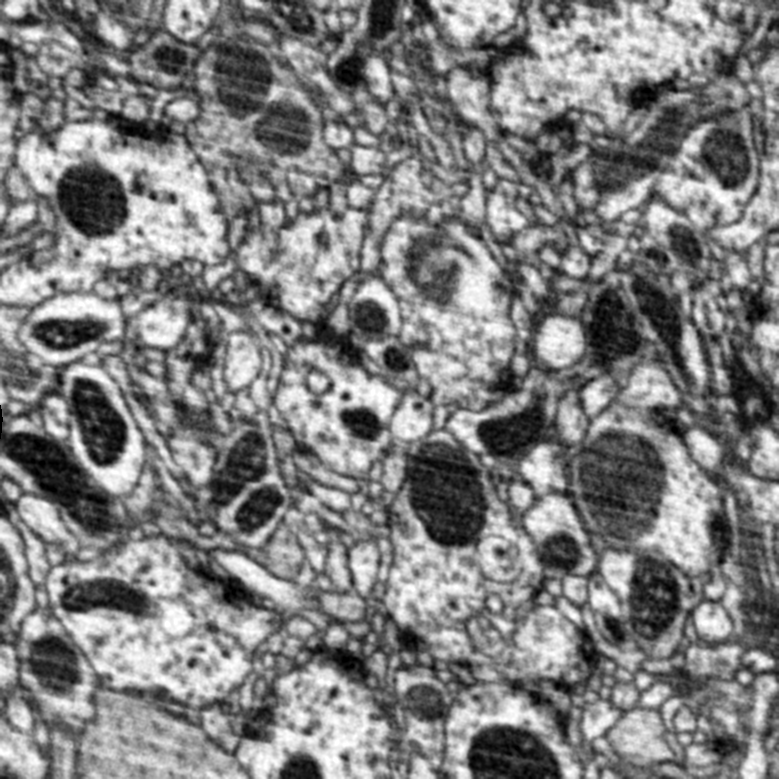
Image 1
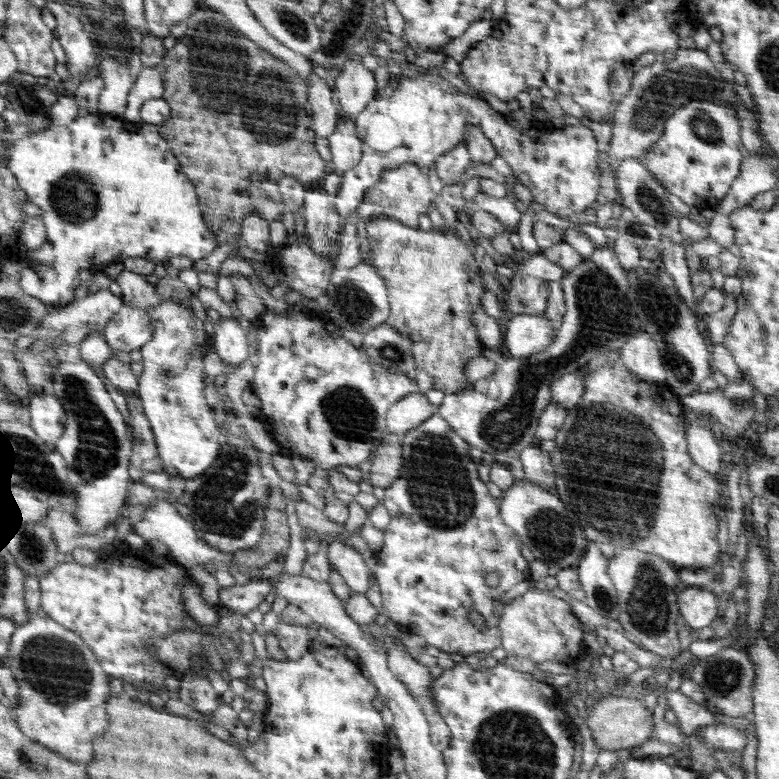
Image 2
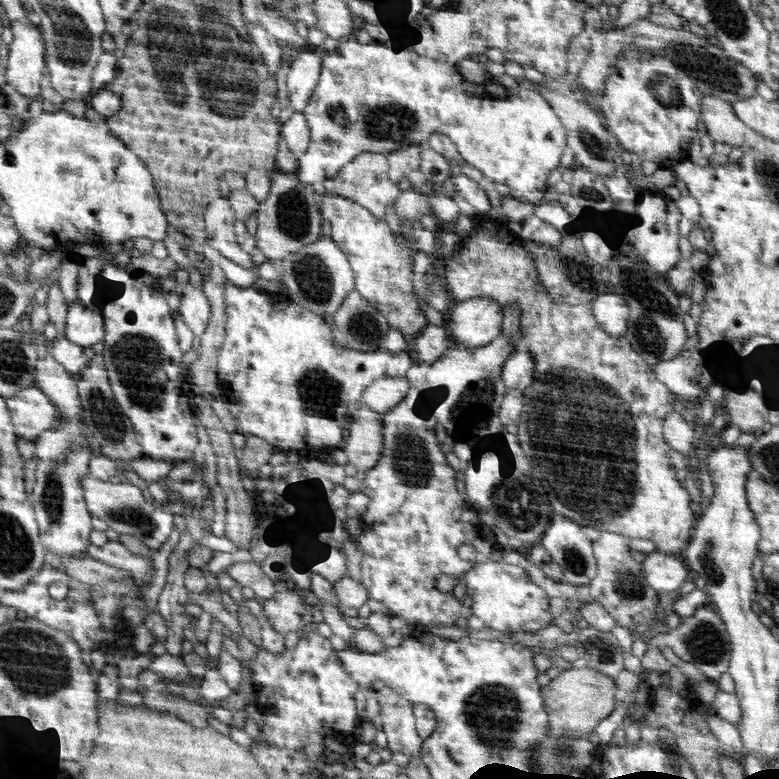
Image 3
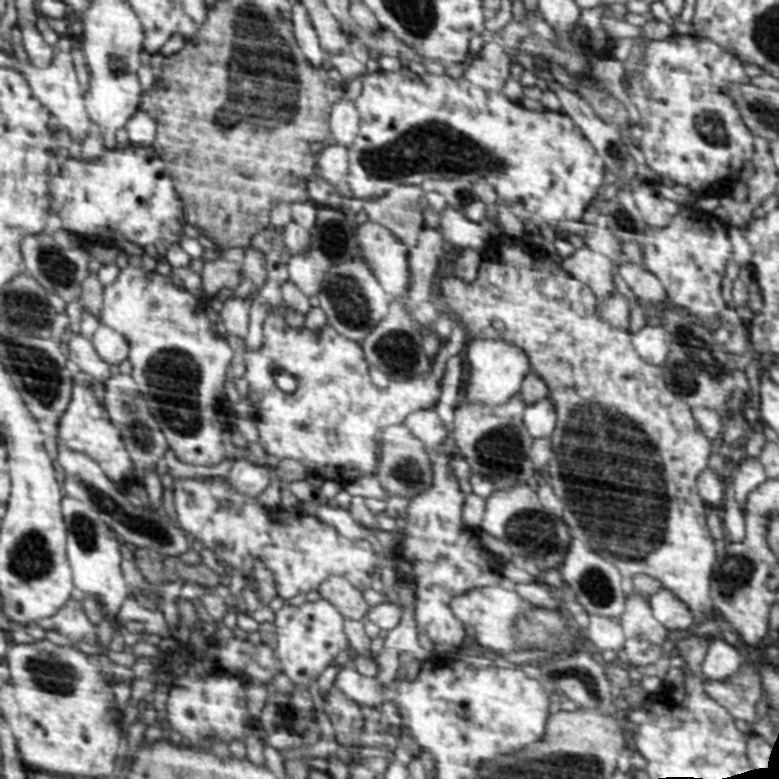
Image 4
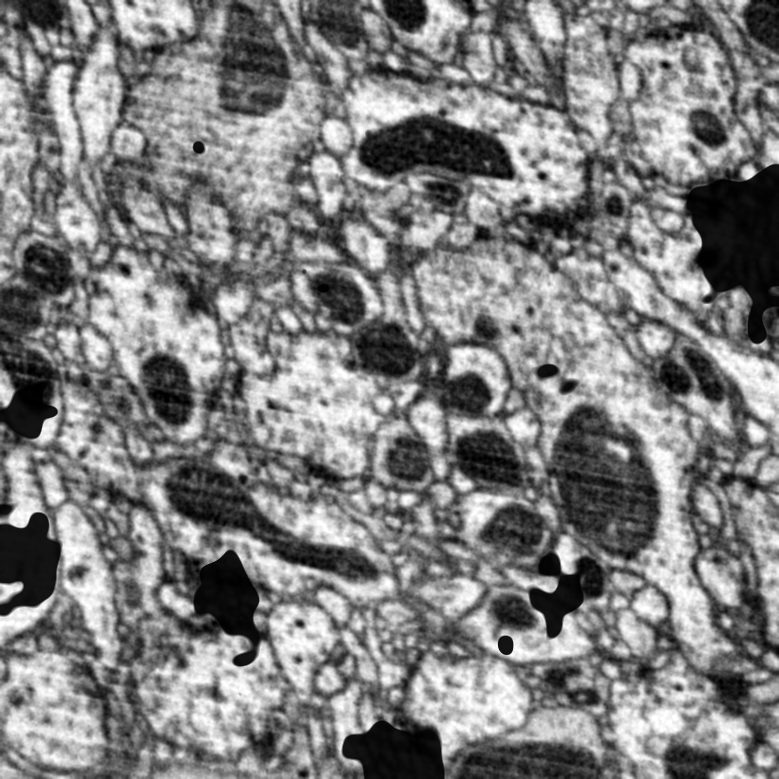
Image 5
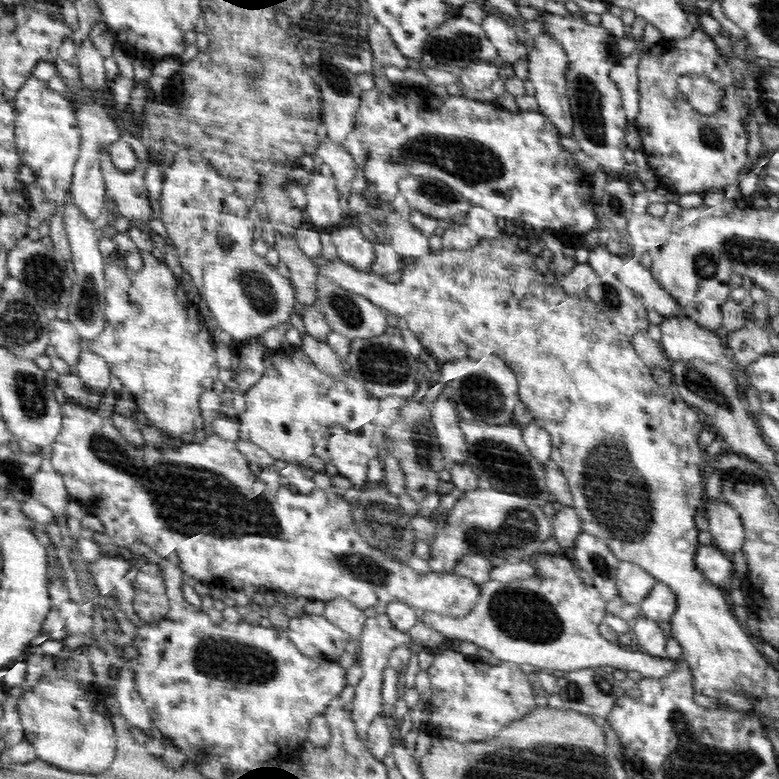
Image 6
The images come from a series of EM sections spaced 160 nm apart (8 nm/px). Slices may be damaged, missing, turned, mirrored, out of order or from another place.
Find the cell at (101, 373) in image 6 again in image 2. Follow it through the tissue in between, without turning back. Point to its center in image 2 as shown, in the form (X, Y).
(132, 329)

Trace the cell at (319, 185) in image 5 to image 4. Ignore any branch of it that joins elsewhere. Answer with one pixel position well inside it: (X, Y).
(333, 161)

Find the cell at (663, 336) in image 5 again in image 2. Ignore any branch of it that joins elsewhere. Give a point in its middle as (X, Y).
(640, 355)

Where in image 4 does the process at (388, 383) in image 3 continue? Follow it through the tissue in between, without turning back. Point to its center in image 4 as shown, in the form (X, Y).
(426, 424)

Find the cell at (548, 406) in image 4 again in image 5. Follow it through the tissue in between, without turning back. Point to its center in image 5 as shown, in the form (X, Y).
(524, 426)

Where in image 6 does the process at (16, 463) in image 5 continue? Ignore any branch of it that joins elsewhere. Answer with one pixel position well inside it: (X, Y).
(23, 602)

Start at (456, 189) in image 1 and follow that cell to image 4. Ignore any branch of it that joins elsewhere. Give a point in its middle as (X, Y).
(399, 209)

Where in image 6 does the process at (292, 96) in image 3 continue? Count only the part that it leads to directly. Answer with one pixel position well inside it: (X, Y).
(336, 156)

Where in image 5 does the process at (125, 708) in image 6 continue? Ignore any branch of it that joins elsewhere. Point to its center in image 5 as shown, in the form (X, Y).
(87, 578)

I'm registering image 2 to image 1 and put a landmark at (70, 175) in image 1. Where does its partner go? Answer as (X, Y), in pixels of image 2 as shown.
(53, 174)

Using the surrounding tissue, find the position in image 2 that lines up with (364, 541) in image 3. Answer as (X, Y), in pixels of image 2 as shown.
(389, 565)

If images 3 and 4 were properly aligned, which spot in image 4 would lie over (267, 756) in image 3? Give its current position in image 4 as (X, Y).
(284, 776)

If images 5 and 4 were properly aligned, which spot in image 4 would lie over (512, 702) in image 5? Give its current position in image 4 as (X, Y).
(520, 707)

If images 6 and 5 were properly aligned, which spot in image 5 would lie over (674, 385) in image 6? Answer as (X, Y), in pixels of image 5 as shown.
(659, 384)

